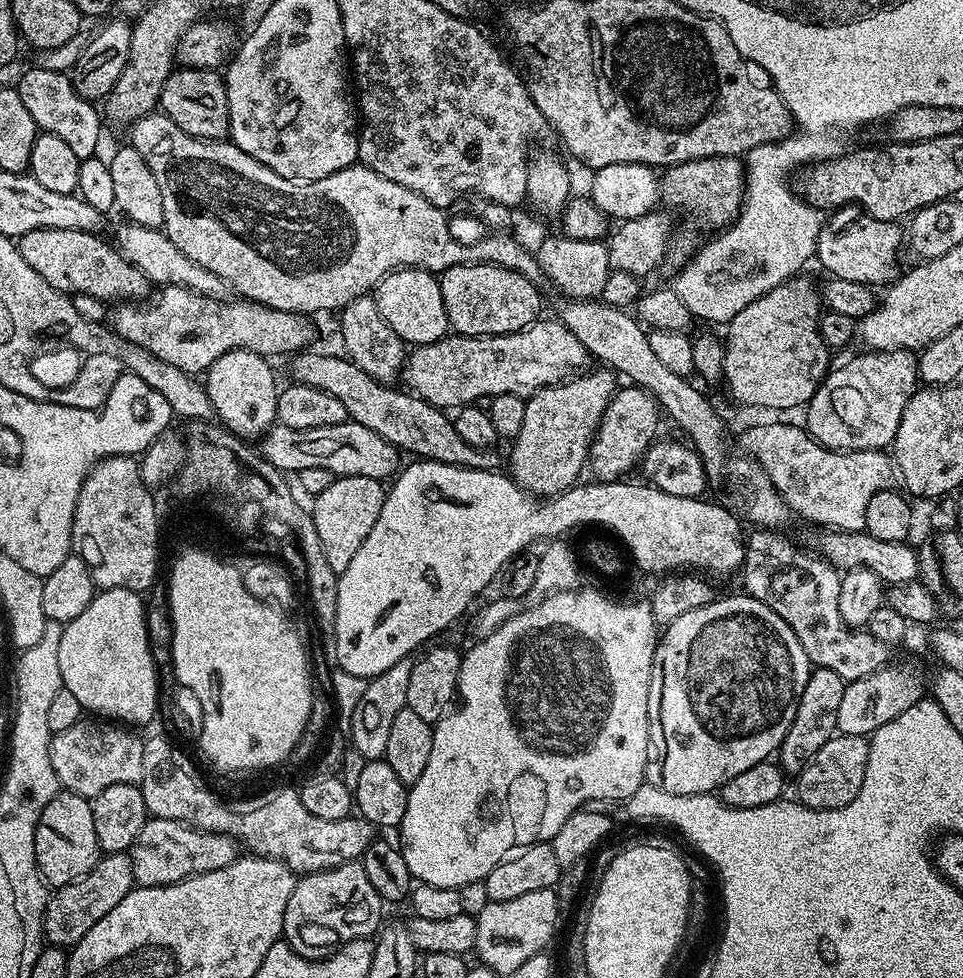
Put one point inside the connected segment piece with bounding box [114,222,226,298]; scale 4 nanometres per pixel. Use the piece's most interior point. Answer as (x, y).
(150, 249)

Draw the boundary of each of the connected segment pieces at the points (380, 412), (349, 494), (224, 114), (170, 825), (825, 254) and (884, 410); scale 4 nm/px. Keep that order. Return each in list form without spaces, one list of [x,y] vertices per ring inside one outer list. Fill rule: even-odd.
[[[301,350],[291,357],[291,379],[297,384],[326,390],[326,394],[338,398],[338,402],[346,406],[346,414],[351,423],[366,426],[366,430],[374,430],[374,434],[382,434],[386,442],[399,448],[401,453],[408,455],[409,452],[412,458],[493,471],[493,449],[470,446],[470,442],[458,438],[458,430],[454,430],[452,425],[452,416],[445,409],[434,407],[411,391],[399,392],[392,384],[383,384],[381,380],[370,378],[370,374],[366,374],[366,370],[349,360],[347,355],[327,356],[324,352],[308,351]]]
[[[338,476],[311,501],[310,515],[318,530],[318,538],[322,538],[326,562],[330,562],[330,567],[338,574],[350,566],[354,554],[358,554],[358,546],[362,546],[366,534],[374,530],[374,522],[378,522],[378,514],[382,514],[385,495],[385,485],[374,478]]]
[[[177,67],[168,75],[166,86],[162,86],[159,111],[178,125],[183,132],[199,136],[201,140],[223,141],[229,135],[228,99],[224,77],[219,71],[207,68]]]
[[[149,818],[130,849],[134,878],[141,888],[166,886],[182,882],[188,876],[222,870],[222,866],[233,864],[241,852],[241,845],[233,836],[190,828],[187,824],[166,818]]]
[[[860,214],[857,220],[849,222],[845,228],[840,228],[836,220],[832,220],[816,236],[816,256],[820,259],[822,267],[828,271],[829,277],[837,276],[846,278],[846,282],[858,282],[869,286],[887,286],[897,279],[896,263],[900,260],[900,247],[903,249],[906,244],[906,232],[897,221],[879,220],[867,214]]]
[[[864,350],[861,356],[850,357],[841,368],[833,367],[809,398],[806,431],[823,448],[835,452],[887,449],[898,434],[898,422],[902,422],[906,402],[917,391],[918,360],[911,351]]]

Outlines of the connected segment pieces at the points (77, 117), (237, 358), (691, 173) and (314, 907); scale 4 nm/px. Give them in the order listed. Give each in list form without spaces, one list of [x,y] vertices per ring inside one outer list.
[[[37,66],[30,68],[29,72],[21,74],[15,87],[18,94],[22,94],[22,103],[26,106],[26,111],[34,117],[37,129],[63,138],[70,150],[78,154],[80,161],[97,155],[96,147],[100,144],[100,116],[96,113],[97,105],[82,98],[78,90],[74,90],[71,75]]]
[[[245,348],[222,354],[207,370],[208,397],[216,411],[216,420],[241,438],[263,437],[277,423],[276,398],[278,383],[267,359]]]
[[[707,156],[663,169],[660,176],[660,198],[665,205],[669,204],[669,209],[677,208],[682,215],[688,216],[690,223],[712,234],[727,229],[740,215],[740,208],[744,205],[745,183],[746,164],[741,157]]]
[[[363,863],[323,868],[321,872],[309,872],[297,879],[294,894],[290,894],[290,902],[286,902],[282,936],[307,960],[322,960],[325,950],[335,949],[351,940],[375,937],[385,919],[384,908],[385,901],[380,899],[378,890],[370,886]]]

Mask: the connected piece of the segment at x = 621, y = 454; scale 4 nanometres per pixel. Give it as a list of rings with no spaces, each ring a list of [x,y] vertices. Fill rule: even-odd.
[[[624,386],[617,391],[612,397],[611,402],[606,406],[606,410],[602,414],[600,424],[596,428],[596,433],[592,439],[592,444],[588,448],[587,467],[592,468],[592,472],[597,481],[600,482],[616,482],[627,474],[631,468],[635,469],[640,461],[644,459],[644,452],[657,439],[656,431],[660,428],[660,420],[662,421],[662,409],[656,403],[656,397],[651,396],[645,388],[635,386]]]

